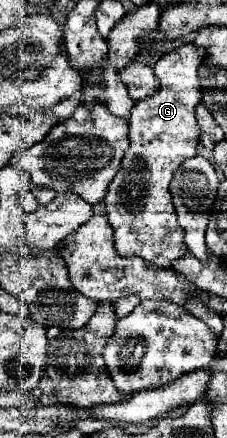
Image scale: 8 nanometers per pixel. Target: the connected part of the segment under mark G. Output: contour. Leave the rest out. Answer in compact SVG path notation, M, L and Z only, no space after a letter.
M182 45L172 53L164 53L154 73L160 79L160 89L144 101L138 101L130 117L130 147L124 155L120 171L108 187L106 217L114 229L114 249L120 257L140 257L146 263L168 269L172 261L182 257L188 249L182 241L184 231L176 221L176 211L170 199L170 179L178 165L196 155L200 127L194 117L194 107L200 103L202 87L198 67L204 51L198 47Z

